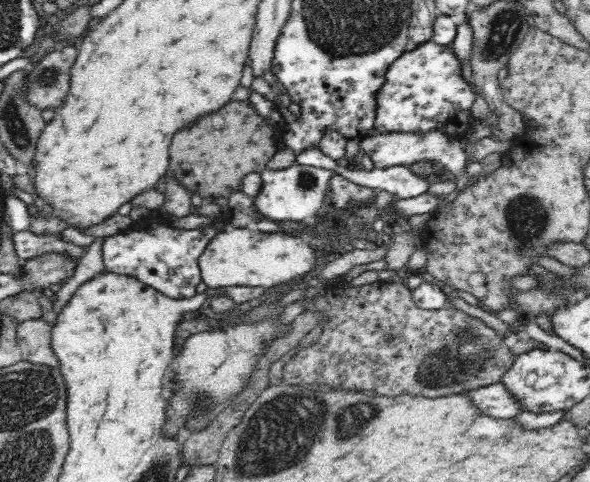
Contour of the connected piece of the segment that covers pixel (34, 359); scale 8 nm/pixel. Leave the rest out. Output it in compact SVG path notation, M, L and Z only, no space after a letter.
M41 318L18 323L17 342L24 361L59 368L59 359L51 346L51 326Z

